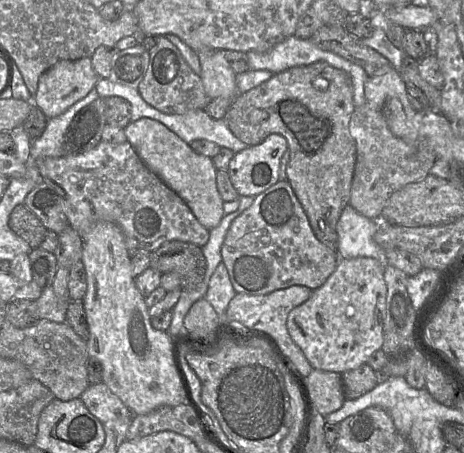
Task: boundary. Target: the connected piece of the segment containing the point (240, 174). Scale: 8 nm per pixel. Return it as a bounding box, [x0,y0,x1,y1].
[228,134,287,197]

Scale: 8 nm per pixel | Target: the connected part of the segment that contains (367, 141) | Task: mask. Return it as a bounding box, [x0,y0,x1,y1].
[349,102,436,220]

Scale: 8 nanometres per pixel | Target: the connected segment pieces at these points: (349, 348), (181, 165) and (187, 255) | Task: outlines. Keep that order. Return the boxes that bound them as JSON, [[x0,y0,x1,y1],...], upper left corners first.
[[286,257,387,374],[124,117,225,230],[150,240,206,291]]

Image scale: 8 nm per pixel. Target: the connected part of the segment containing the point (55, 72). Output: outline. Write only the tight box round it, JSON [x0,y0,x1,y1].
[33,57,99,119]

